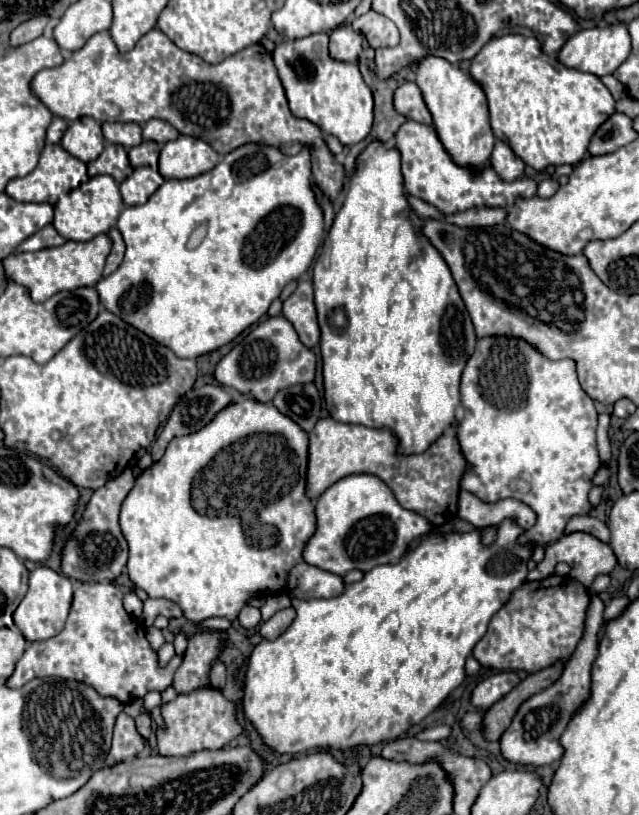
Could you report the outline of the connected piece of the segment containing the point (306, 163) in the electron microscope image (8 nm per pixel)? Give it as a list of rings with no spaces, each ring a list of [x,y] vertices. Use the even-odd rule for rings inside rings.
[[[248,143],[242,145],[238,149],[234,149],[232,153],[224,155],[224,159],[208,173],[202,173],[198,177],[192,179],[168,179],[164,181],[156,193],[150,195],[150,199],[142,205],[132,205],[126,207],[120,217],[118,217],[118,229],[124,237],[126,243],[126,253],[124,259],[120,263],[120,267],[108,275],[102,277],[96,283],[96,291],[102,299],[102,307],[108,309],[110,313],[118,315],[122,321],[130,323],[132,327],[136,327],[138,331],[150,335],[154,341],[170,347],[178,357],[198,357],[204,353],[210,353],[226,343],[230,343],[234,337],[238,337],[246,327],[250,327],[252,323],[256,323],[260,317],[264,317],[268,313],[268,307],[274,299],[280,297],[282,289],[286,287],[286,283],[298,279],[302,273],[306,273],[306,269],[310,267],[316,249],[324,237],[324,219],[322,219],[322,209],[316,205],[314,193],[312,193],[312,179],[310,179],[310,151],[302,149],[298,155],[288,157],[282,155],[276,147],[268,147],[268,145],[258,145],[258,143]],[[200,225],[206,225],[206,237],[202,239],[202,243],[194,249],[190,249],[186,243],[192,235],[194,229],[198,229]]]

